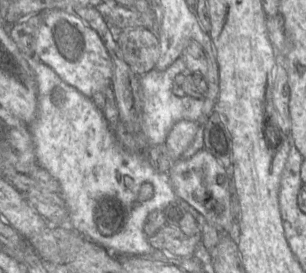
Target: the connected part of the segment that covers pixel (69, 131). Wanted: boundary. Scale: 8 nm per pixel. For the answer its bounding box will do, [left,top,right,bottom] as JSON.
[28,60,177,256]

